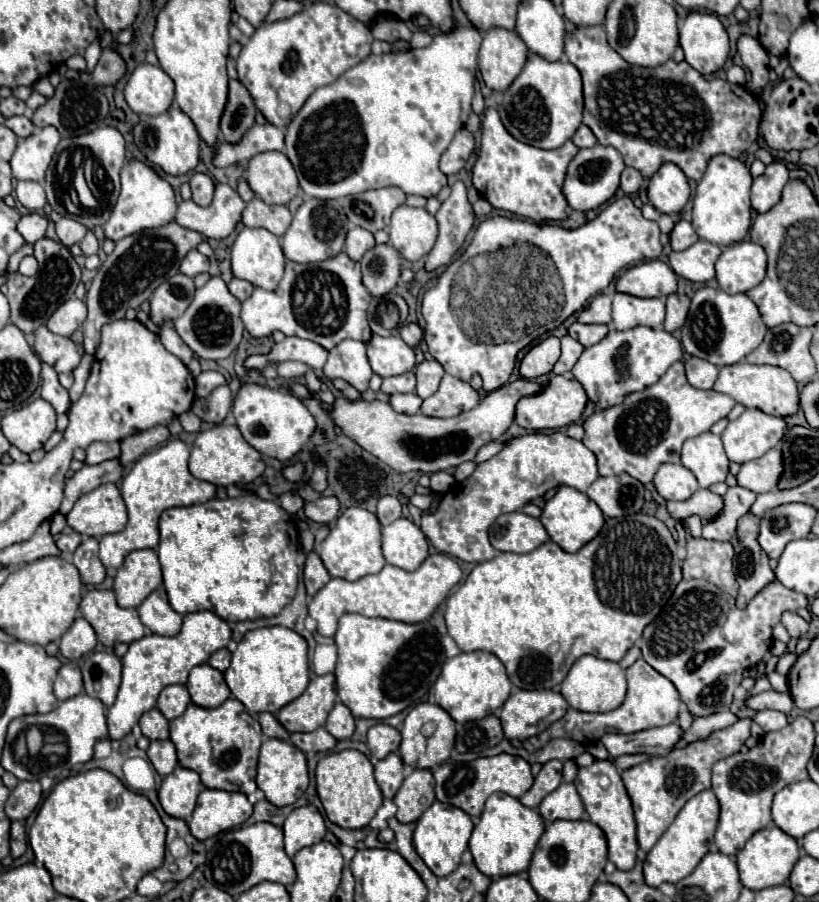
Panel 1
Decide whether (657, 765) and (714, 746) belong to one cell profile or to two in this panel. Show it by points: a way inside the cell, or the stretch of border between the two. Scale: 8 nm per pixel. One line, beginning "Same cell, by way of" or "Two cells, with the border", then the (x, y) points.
Same cell, by way of (686, 760)

